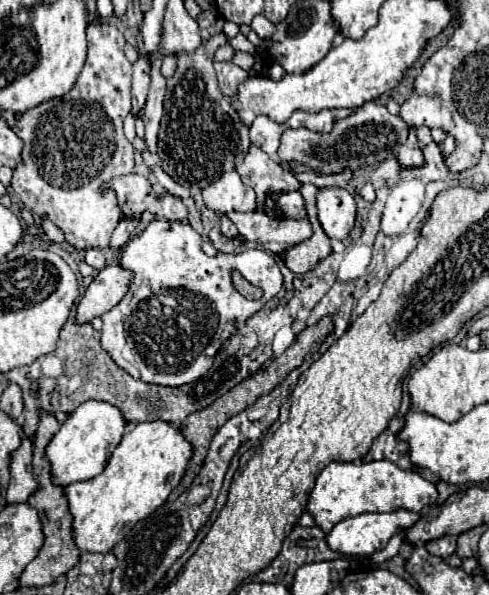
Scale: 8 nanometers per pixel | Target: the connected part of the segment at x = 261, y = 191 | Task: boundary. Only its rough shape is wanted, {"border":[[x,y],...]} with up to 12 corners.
{"border":[[255,145],[237,165],[245,185],[255,189],[261,205],[269,191],[301,189]]}

